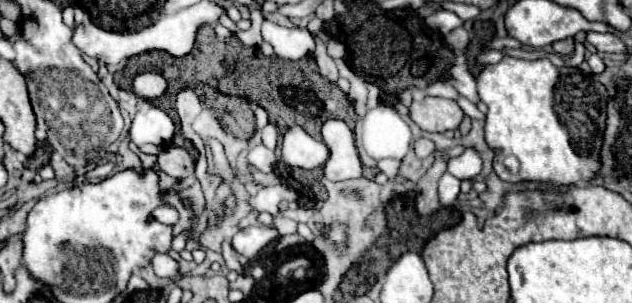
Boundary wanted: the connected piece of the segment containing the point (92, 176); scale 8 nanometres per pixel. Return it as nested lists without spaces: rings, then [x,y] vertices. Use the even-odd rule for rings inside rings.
[[[107,163],[103,165],[96,166],[93,170],[77,176],[74,182],[80,185],[86,181],[92,183],[99,183],[110,176],[110,171],[107,170]]]

